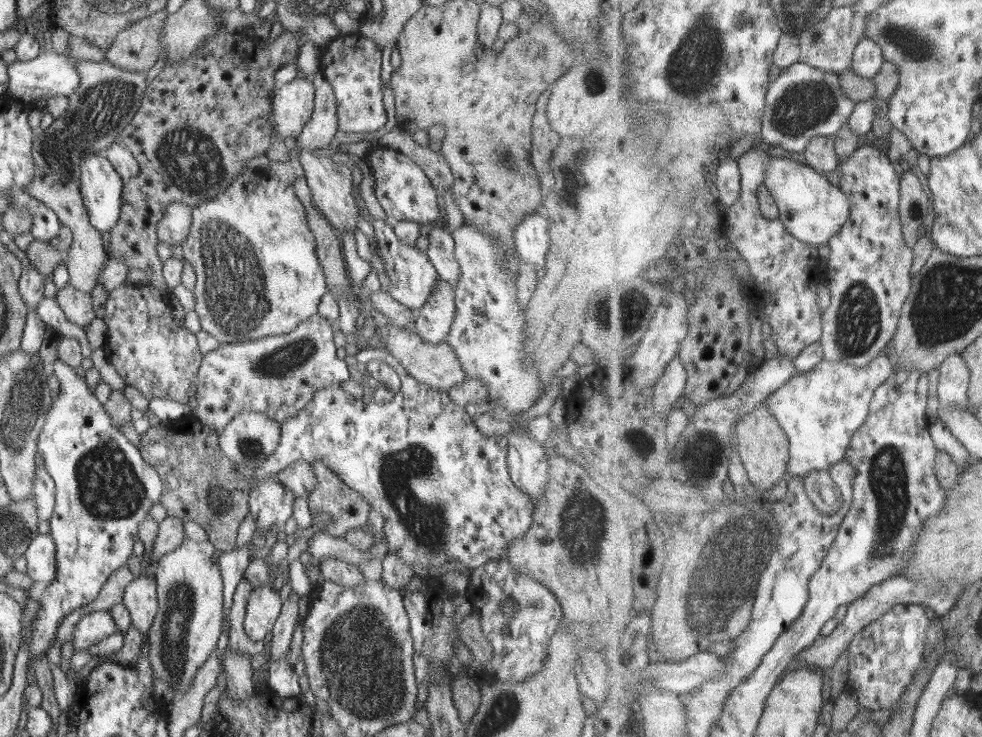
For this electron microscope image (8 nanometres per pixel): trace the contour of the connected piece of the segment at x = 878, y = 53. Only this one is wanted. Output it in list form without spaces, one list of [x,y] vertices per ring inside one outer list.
[[[868,37],[857,48],[854,71],[875,79],[883,71],[887,61],[884,47],[875,38]]]

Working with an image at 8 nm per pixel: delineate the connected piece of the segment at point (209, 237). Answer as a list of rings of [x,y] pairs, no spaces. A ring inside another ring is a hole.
[[[302,140],[297,145],[293,142],[291,147],[289,161],[270,162],[267,169],[256,171],[250,190],[249,180],[242,178],[242,188],[234,188],[234,216],[232,182],[220,196],[192,208],[193,223],[181,243],[184,262],[188,261],[196,273],[193,297],[202,331],[214,336],[220,344],[289,334],[317,313],[321,299],[328,294],[307,212],[293,187],[297,176],[305,174],[299,161]]]

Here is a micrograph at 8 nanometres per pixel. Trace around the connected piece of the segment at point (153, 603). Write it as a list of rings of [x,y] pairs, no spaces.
[[[155,577],[133,579],[126,587],[122,604],[129,612],[131,626],[146,634],[158,611]]]

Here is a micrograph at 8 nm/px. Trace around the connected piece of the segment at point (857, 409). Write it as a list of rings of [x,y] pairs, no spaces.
[[[892,344],[884,351],[884,356],[874,360],[874,363],[868,367],[856,367],[848,362],[825,359],[816,369],[796,375],[768,400],[771,411],[781,420],[782,426],[791,438],[790,473],[792,476],[805,477],[814,470],[831,470],[847,459],[856,433],[870,418],[878,388],[888,383],[897,372],[894,363],[888,358],[890,352],[892,352]]]

